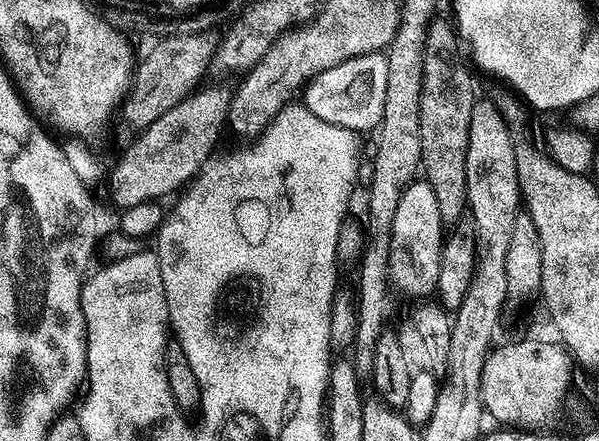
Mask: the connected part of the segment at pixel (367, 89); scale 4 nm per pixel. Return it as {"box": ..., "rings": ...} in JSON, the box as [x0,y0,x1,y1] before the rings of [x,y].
{"box":[303,52,387,134],"rings":[[[372,52],[366,56],[353,56],[313,77],[303,89],[303,103],[323,122],[350,128],[364,134],[368,128],[376,129],[383,118],[383,102],[387,98],[387,55]]]}

